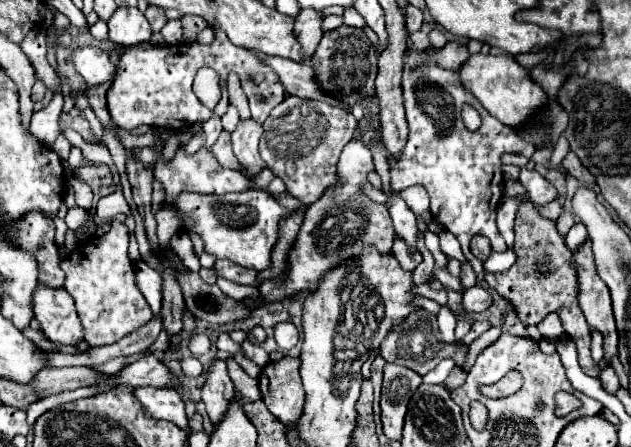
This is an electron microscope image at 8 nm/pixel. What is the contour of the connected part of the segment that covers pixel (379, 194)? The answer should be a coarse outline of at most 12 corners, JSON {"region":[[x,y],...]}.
{"region":[[364,183],[362,190],[370,199],[385,203],[392,194]]}

